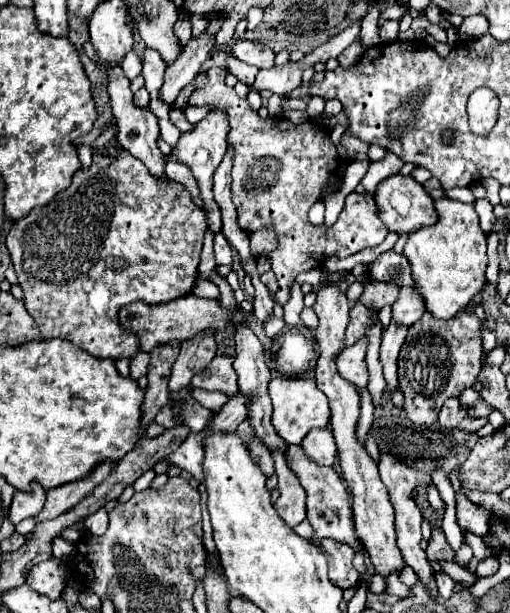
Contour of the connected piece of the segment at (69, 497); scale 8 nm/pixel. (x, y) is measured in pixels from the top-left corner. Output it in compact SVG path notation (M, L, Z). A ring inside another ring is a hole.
M107 461L107 463L101 463L99 467L95 467L95 471L93 471L87 479L83 479L83 481L79 481L79 483L67 483L67 485L63 485L63 487L49 489L49 491L47 491L45 507L43 507L43 511L35 517L35 521L41 523L41 521L45 521L45 519L55 519L55 517L63 515L69 507L77 505L95 485L99 485L99 483L111 473L113 467L115 467L115 463L109 463L109 461Z

